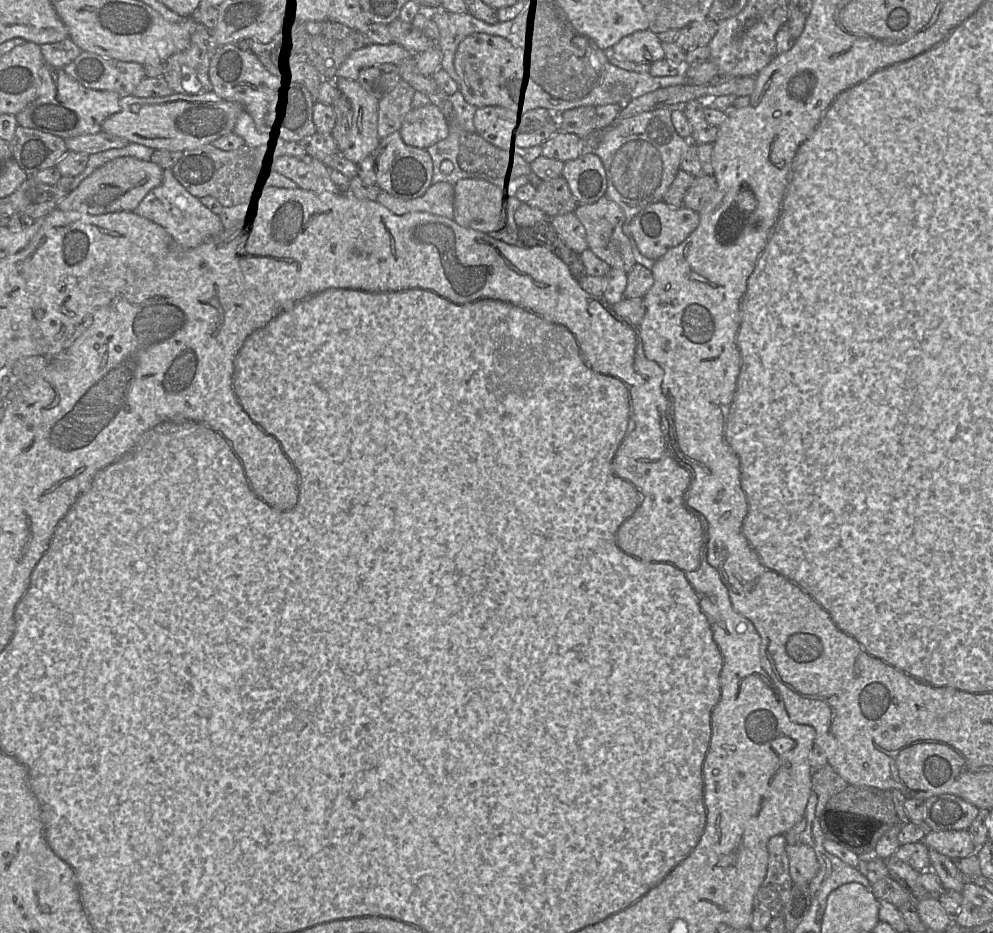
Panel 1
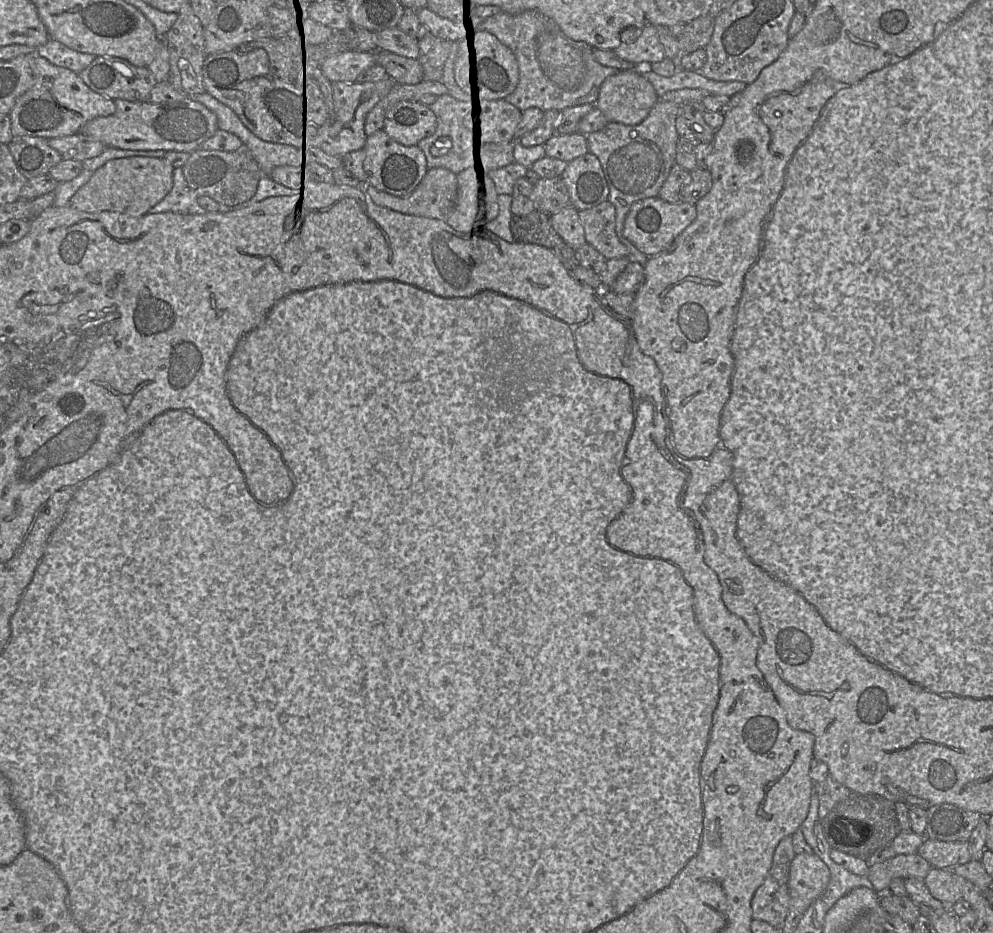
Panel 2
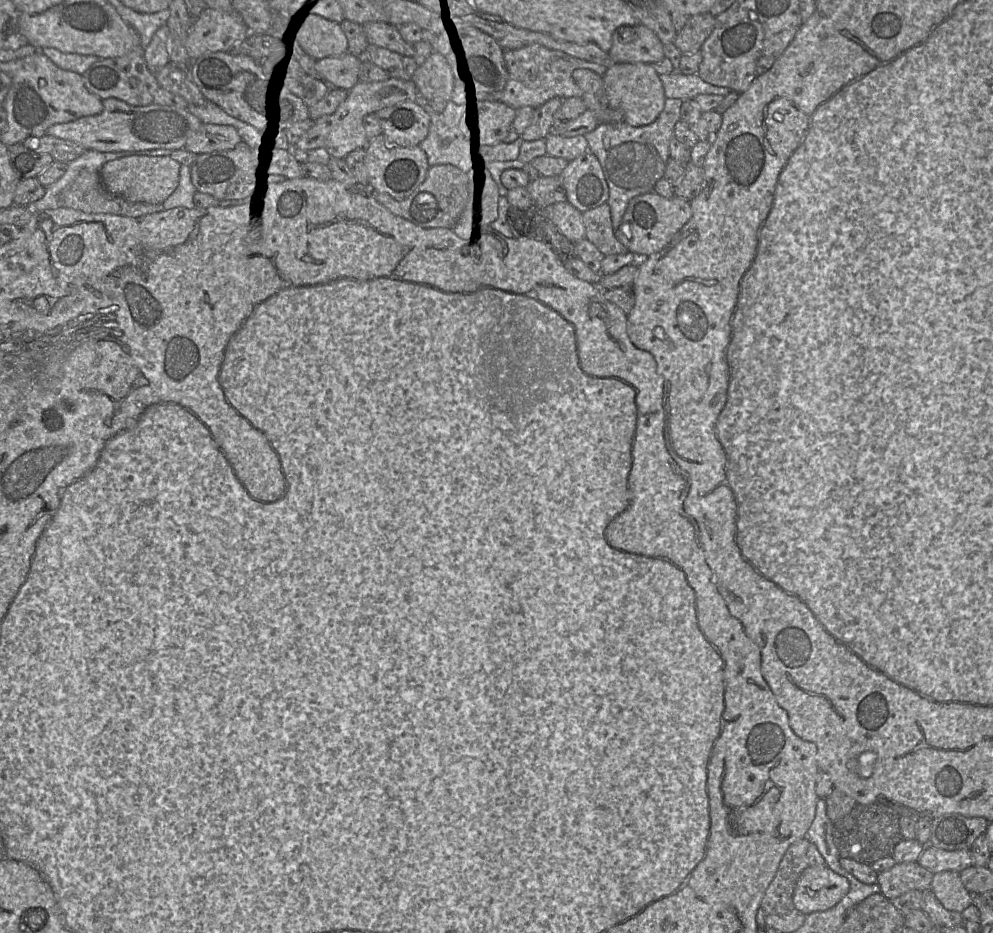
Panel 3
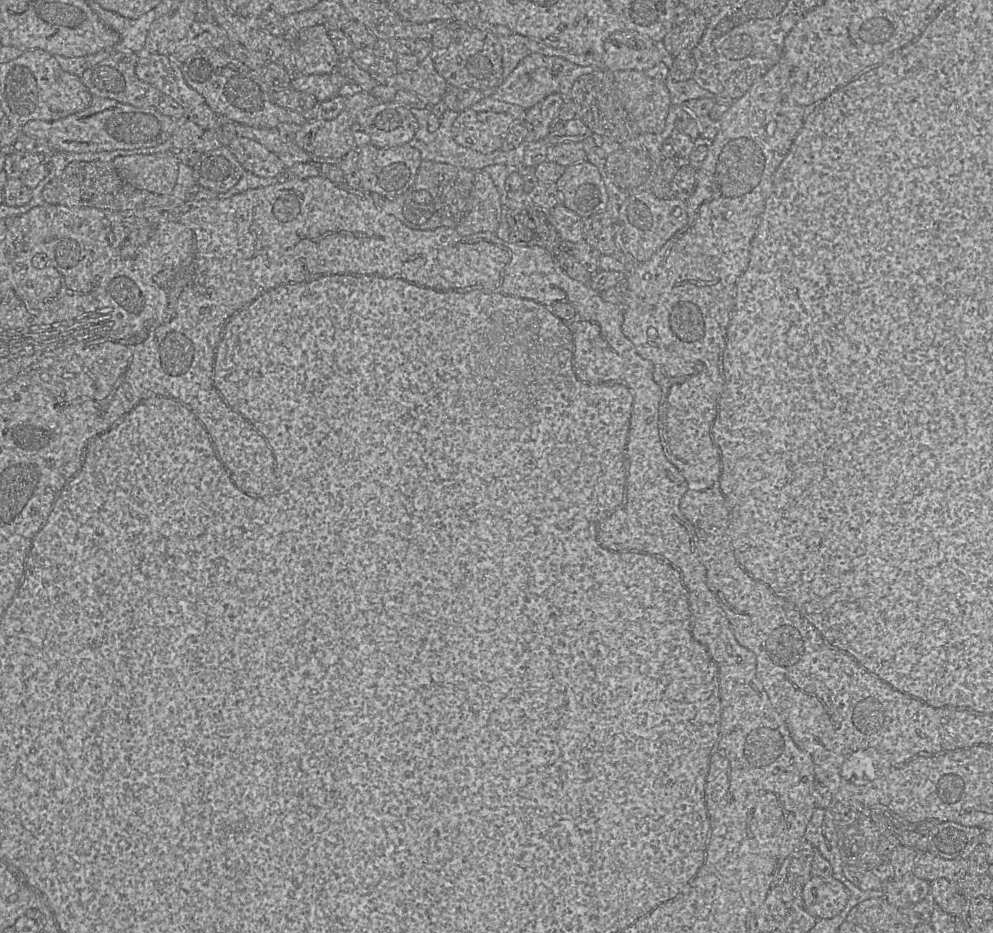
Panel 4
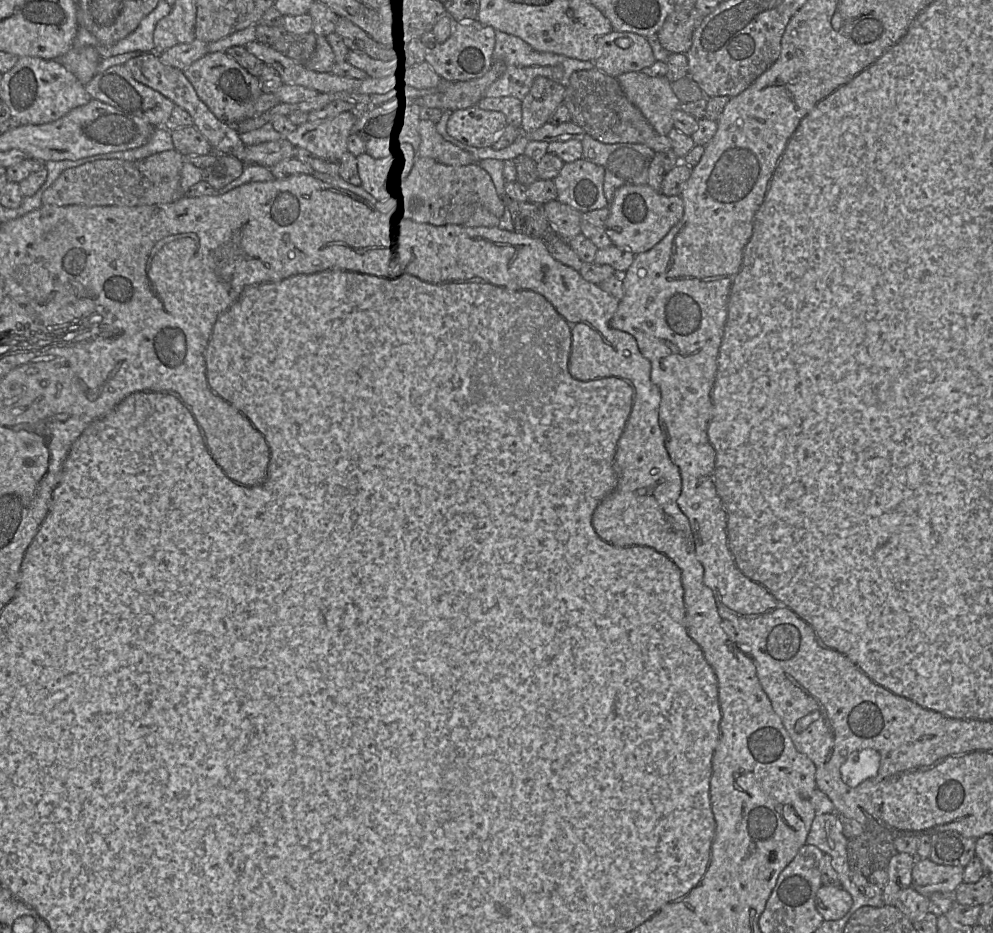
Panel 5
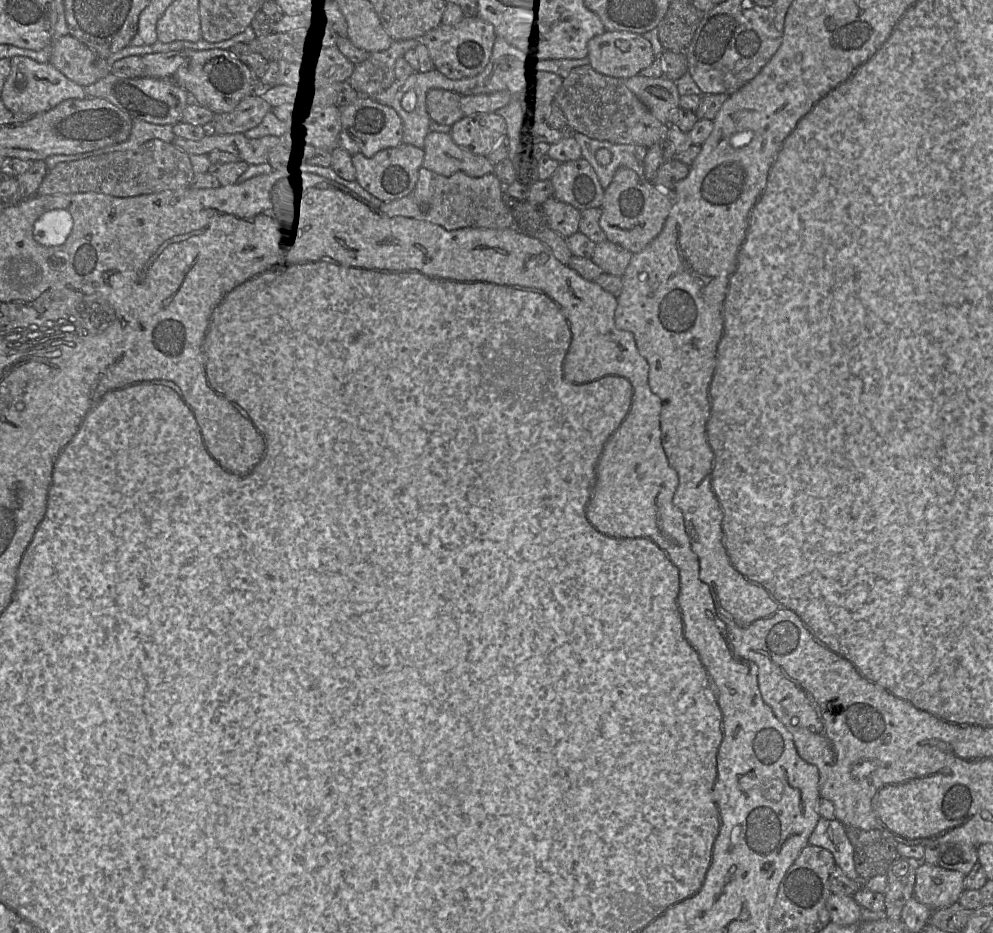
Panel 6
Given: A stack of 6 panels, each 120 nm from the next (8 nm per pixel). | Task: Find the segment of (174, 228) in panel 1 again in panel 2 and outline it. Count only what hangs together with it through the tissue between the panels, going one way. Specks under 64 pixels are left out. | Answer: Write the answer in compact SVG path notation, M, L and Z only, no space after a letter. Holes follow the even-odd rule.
M174 168L173 187L169 194L150 213L175 212L180 214L204 214L206 211L197 203L198 195L192 190L184 176L183 168Z

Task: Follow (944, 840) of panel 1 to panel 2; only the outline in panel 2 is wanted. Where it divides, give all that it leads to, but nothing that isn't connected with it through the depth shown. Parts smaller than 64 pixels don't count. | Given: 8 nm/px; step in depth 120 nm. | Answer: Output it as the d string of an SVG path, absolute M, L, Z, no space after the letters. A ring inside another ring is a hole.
M926 837L917 853L934 868L951 870L972 859L968 841L940 841Z

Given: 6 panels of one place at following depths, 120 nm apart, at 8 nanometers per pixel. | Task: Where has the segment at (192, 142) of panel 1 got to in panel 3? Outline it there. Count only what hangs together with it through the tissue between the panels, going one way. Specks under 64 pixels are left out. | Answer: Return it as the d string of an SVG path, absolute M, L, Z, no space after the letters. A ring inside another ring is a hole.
M117 98L103 100L102 113L77 120L55 124L46 135L75 142L86 150L99 152L123 152L182 149L187 140L202 126L201 120L187 108L158 105L132 106Z

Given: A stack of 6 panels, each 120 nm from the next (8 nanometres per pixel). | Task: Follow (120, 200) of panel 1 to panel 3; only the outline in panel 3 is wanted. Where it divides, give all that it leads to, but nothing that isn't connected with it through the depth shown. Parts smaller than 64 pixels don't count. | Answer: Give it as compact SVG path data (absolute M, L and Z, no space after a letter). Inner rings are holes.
M126 156L109 161L99 171L104 189L133 203L161 205L178 187L181 164L170 156Z

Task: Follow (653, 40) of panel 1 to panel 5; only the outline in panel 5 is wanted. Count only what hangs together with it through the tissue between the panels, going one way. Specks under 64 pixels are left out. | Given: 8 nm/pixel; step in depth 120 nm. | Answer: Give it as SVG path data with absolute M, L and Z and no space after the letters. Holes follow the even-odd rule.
M613 30L598 39L595 67L612 77L642 71L655 62L647 37Z

